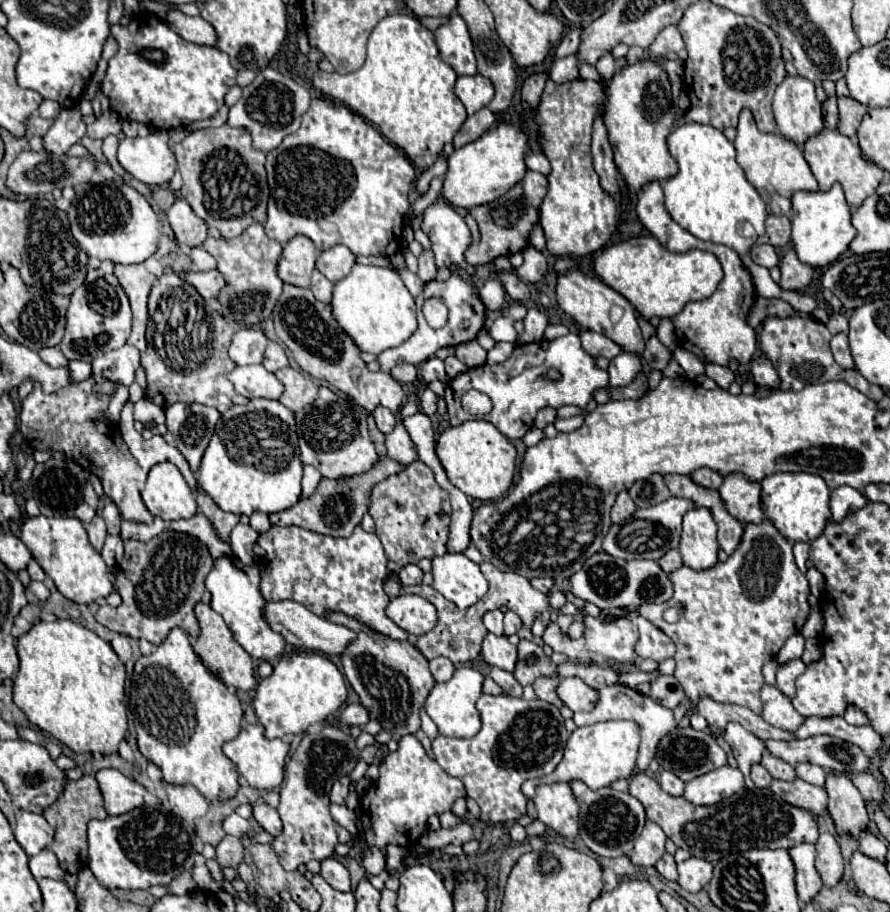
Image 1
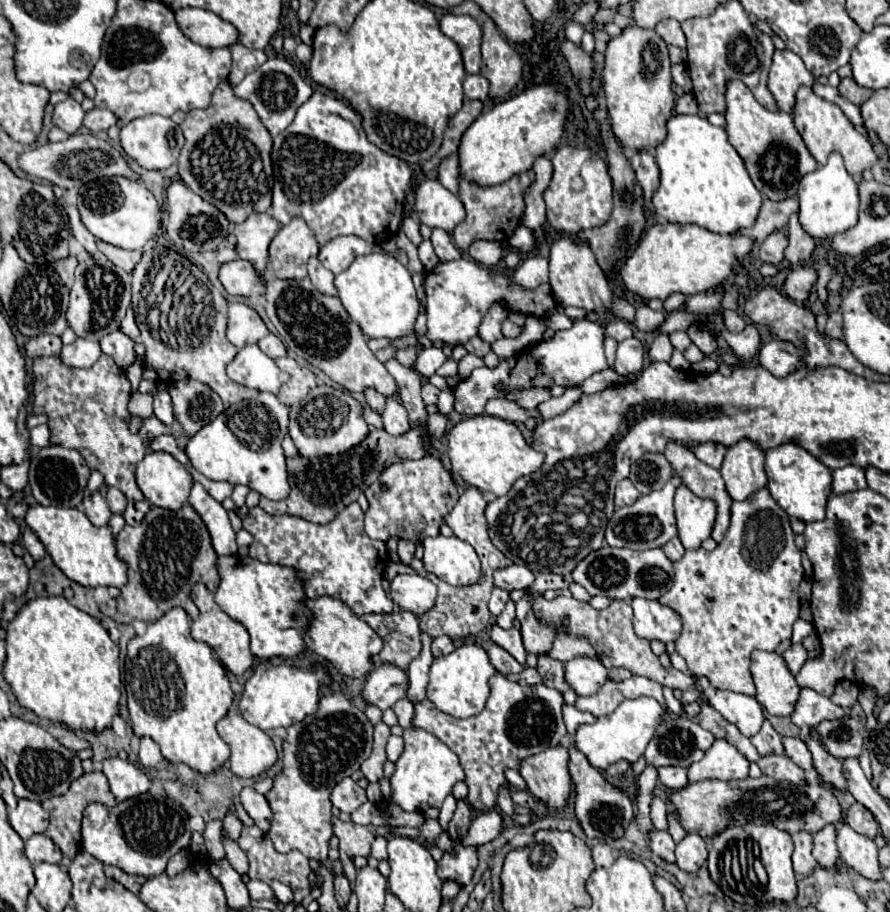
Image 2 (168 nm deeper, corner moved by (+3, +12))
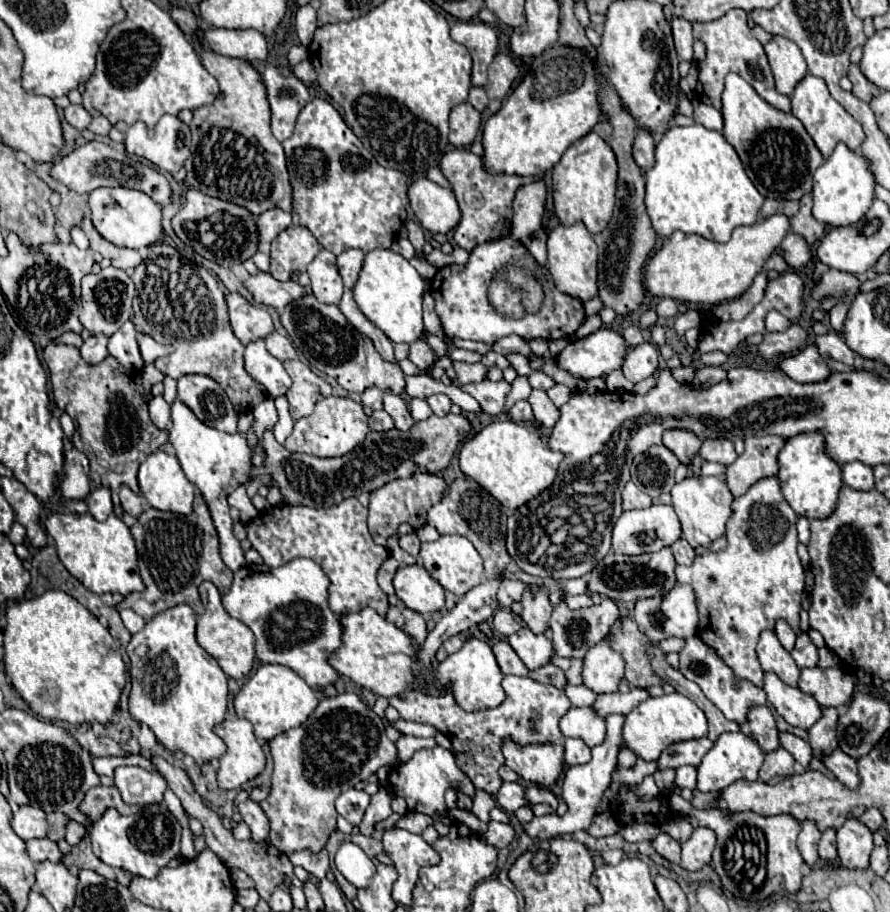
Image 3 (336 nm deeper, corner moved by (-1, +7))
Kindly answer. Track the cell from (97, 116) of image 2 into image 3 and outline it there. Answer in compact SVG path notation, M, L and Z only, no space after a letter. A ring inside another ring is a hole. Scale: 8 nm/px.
M97 116L97 118L91 120L87 130L93 132L93 134L99 134L99 136L107 136L109 130L111 130L111 124L109 124L109 120L105 116Z

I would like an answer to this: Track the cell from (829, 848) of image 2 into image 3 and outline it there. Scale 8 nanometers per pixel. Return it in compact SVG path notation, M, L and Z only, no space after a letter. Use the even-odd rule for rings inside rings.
M829 828L823 832L819 842L819 856L823 860L835 860L837 858L837 844L835 844L835 830Z

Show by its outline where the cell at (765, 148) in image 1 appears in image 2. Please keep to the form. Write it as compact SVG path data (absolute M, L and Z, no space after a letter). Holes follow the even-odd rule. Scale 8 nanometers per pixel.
M737 79L729 81L725 99L727 99L725 131L729 135L729 143L741 155L755 187L771 201L795 197L801 177L805 173L813 173L813 169L817 169L817 161L811 157L801 135L797 133L793 117L783 111L767 111L765 107L761 107L755 101L749 87Z

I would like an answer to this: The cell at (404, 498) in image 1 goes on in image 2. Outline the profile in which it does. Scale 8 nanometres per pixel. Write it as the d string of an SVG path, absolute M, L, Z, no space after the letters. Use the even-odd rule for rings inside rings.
M425 455L417 461L403 461L387 467L381 477L365 491L365 497L369 501L369 509L365 513L365 531L369 537L379 541L397 537L423 543L425 537L439 535L439 527L445 523L445 513L453 509L459 493L441 461Z

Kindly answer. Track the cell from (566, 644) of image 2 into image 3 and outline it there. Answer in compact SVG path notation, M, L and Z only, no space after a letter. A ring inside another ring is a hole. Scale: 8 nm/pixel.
M561 592L561 602L553 608L551 614L551 630L553 630L553 644L555 644L555 652L559 656L567 656L567 658L583 658L587 654L587 650L591 646L595 646L599 640L603 640L611 626L617 622L619 618L619 608L611 598L601 598L601 604L593 604L589 608L579 608L579 610L571 610L565 604L567 594Z

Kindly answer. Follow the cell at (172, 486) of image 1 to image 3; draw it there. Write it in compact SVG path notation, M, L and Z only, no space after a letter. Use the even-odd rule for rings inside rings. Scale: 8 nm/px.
M153 452L139 466L139 488L145 500L157 510L169 510L177 514L193 512L195 486L187 480L175 456Z

